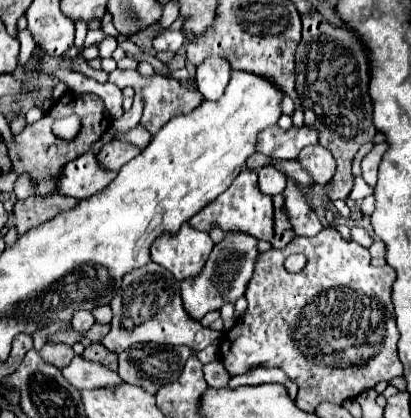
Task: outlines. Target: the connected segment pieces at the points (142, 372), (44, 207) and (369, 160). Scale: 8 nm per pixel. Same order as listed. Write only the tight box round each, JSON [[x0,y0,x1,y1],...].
[[119,345,189,395],[13,195,79,235],[361,143,389,187]]

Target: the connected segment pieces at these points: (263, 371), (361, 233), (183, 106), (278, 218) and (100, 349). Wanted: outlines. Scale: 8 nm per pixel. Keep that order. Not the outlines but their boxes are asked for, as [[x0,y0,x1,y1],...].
[[229,367,297,399],[351,227,373,249],[109,69,201,135],[273,193,293,247],[81,343,117,371]]

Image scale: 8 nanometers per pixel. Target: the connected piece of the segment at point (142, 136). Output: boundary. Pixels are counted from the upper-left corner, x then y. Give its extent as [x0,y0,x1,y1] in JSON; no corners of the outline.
[117,125,151,149]

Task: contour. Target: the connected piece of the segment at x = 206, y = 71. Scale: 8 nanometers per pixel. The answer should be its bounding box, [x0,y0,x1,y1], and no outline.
[197,57,231,101]

